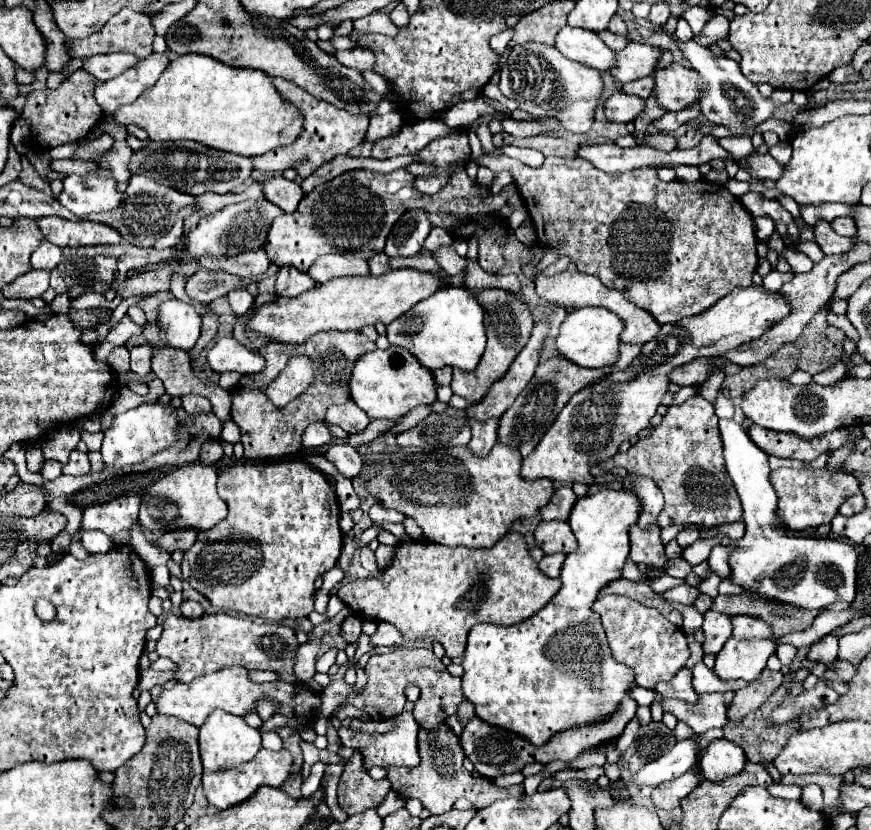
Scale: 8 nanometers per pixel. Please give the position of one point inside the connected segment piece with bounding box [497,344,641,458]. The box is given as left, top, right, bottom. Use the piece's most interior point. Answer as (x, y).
(535, 409)

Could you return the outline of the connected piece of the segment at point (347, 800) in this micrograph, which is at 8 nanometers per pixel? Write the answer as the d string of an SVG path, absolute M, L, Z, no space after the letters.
M355 752L345 764L345 772L339 780L339 806L347 814L365 812L369 808L377 808L377 804L385 798L391 784L387 778L373 780L365 770L359 752Z

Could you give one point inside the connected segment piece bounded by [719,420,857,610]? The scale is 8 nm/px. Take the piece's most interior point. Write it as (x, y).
(771, 563)

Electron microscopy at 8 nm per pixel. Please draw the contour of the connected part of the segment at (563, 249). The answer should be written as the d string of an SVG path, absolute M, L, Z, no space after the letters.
M469 156L467 160L461 160L461 168L465 168L469 162L475 162L477 166L487 166L493 172L509 170L513 174L513 182L517 184L517 188L519 188L519 192L521 192L521 196L525 200L525 206L529 210L529 216L533 220L533 226L535 226L535 232L537 232L537 240L541 242L541 246L551 250L551 252L557 252L559 256L567 256L569 260L575 262L579 272L597 276L607 288L615 288L615 290L623 292L623 296L629 302L637 304L639 308L649 310L659 320L659 324L677 322L677 320L687 318L687 316L703 314L707 308L711 308L711 304L715 304L717 300L727 296L733 288L737 288L737 286L745 288L745 286L753 284L751 276L757 270L757 262L759 262L753 216L743 208L741 200L735 198L733 194L729 194L721 184L711 184L707 180L697 180L697 182L691 182L691 184L689 182L681 182L681 180L661 182L657 178L657 170L655 168L637 168L637 170L631 170L631 172L625 172L625 174L607 174L607 172L597 170L591 162L587 162L583 158L555 158L555 156L549 156L549 158L545 158L543 166L529 168L523 162L507 158L507 156L499 156L499 158L495 158L495 156L471 158Z

